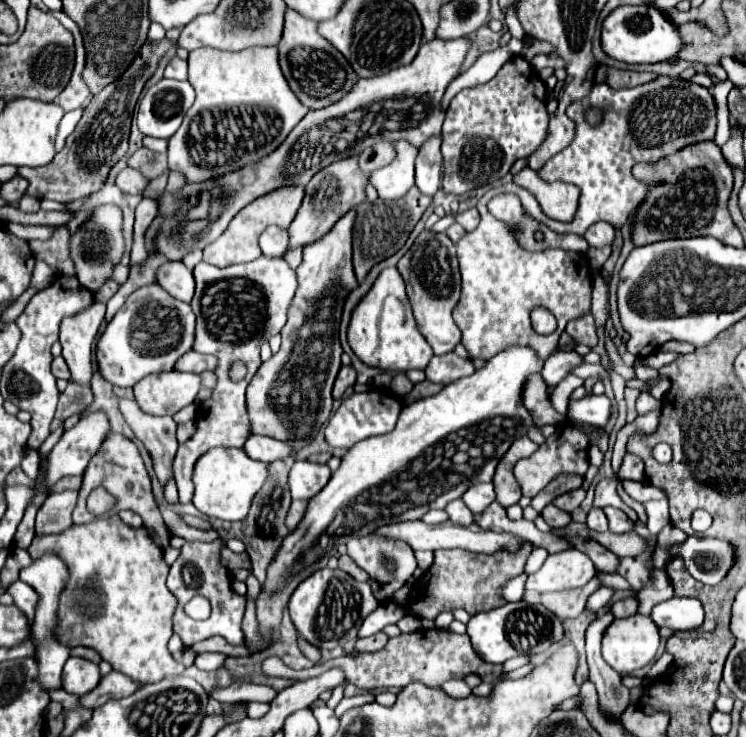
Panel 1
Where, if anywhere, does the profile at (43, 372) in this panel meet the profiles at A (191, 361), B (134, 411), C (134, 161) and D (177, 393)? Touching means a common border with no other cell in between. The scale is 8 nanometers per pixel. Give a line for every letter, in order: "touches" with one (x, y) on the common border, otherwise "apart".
A: apart
B: apart
C: apart
D: apart

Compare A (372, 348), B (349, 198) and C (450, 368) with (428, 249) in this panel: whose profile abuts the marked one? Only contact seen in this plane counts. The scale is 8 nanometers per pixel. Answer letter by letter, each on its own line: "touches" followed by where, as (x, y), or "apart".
A: touches (412, 311)
B: apart
C: touches (443, 353)

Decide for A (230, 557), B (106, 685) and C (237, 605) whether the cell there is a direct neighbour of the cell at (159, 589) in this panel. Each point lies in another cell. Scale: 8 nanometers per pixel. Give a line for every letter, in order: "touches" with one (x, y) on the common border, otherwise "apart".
A: apart
B: touches (127, 676)
C: touches (175, 607)

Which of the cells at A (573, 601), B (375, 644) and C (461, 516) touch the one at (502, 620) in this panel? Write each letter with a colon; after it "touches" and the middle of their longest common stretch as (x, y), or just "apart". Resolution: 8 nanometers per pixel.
A: touches (544, 607)
B: apart
C: apart

